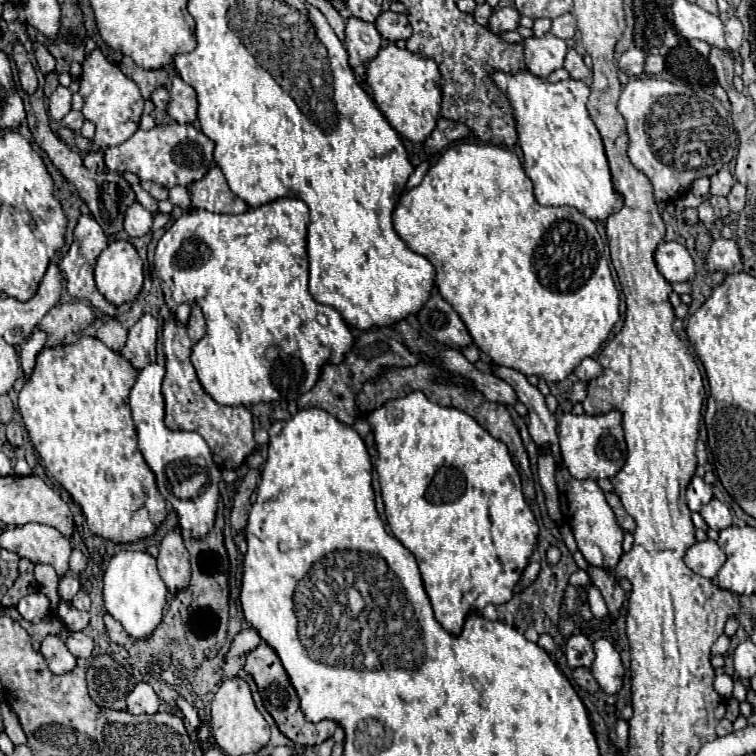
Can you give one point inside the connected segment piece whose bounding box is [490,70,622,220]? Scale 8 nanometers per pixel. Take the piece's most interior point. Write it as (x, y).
(563, 154)

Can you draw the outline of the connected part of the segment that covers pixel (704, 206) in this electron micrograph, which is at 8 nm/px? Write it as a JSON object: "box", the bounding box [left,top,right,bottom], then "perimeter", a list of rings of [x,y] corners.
{"box":[698,198,716,226],"perimeter":[[[704,198],[702,204],[698,206],[698,218],[700,218],[700,222],[706,224],[706,226],[712,226],[712,224],[716,222],[716,216],[714,216],[714,210],[712,210],[708,198]]]}

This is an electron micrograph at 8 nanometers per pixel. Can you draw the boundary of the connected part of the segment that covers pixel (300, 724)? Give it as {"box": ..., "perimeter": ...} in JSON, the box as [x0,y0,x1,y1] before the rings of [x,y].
{"box":[246,642,338,746],"perimeter":[[[260,642],[258,648],[254,648],[254,650],[248,652],[246,672],[252,674],[258,690],[264,694],[264,706],[272,714],[272,718],[276,720],[280,732],[284,736],[288,736],[294,744],[318,746],[324,740],[328,740],[334,734],[334,730],[338,728],[338,722],[334,722],[334,720],[322,720],[318,724],[312,724],[312,722],[308,722],[304,718],[304,714],[300,710],[300,704],[298,704],[298,694],[294,692],[294,688],[290,684],[290,678],[286,676],[286,670],[282,668],[282,662],[278,660],[278,654],[266,642]]]}

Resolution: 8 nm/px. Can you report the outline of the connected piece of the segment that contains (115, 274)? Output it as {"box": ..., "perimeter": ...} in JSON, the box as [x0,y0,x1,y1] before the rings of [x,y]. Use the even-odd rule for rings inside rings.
{"box":[94,240,144,306],"perimeter":[[[126,240],[110,242],[94,266],[94,278],[104,298],[120,306],[138,298],[144,282],[142,260],[136,248]]]}

